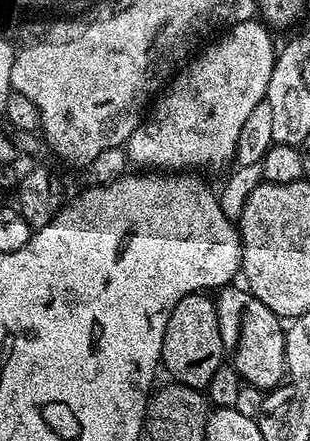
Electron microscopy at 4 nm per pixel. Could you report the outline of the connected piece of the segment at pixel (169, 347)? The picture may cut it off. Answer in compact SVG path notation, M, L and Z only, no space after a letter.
M196 293L181 297L169 313L169 325L165 325L165 341L163 342L163 358L161 360L165 371L168 371L170 378L176 383L183 383L186 387L206 389L213 373L225 362L225 352L221 341L221 325L217 323L217 309L214 298L207 293Z

